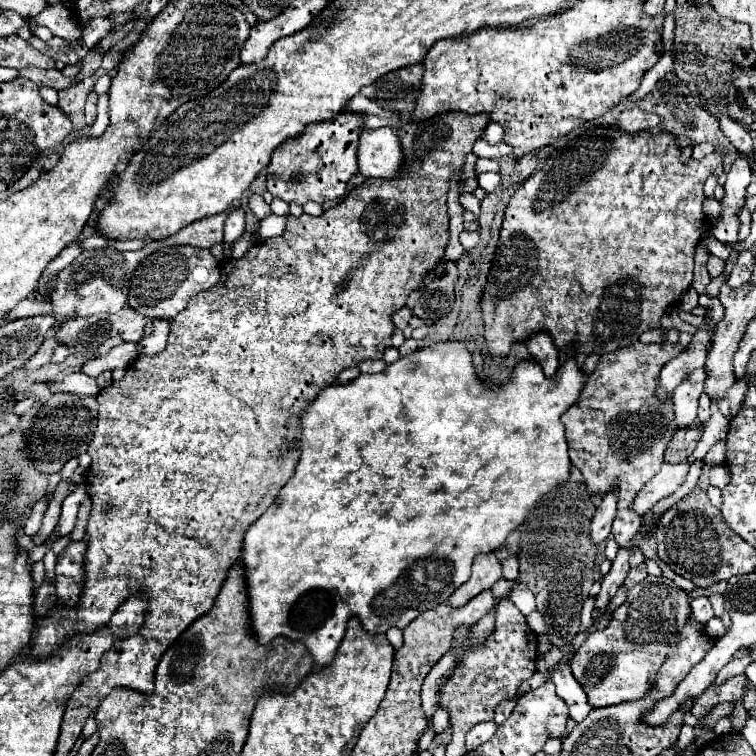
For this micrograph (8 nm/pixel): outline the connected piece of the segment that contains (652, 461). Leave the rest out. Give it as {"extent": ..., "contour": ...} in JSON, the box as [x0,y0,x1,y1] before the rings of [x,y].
{"extent":[561,342,681,548],"contour":[[[635,342],[617,352],[605,354],[595,372],[587,378],[579,400],[561,416],[567,428],[569,458],[581,470],[587,494],[611,490],[611,448],[623,448],[615,484],[619,488],[617,515],[613,520],[613,538],[619,548],[629,546],[641,528],[641,517],[632,509],[633,498],[651,480],[661,464],[663,452],[673,438],[677,424],[673,422],[673,400],[657,398],[657,374],[665,362],[681,354],[681,344],[641,344]]]}

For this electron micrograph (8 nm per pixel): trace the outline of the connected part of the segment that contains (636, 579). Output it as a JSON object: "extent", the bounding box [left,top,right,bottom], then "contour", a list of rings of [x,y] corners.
{"extent":[625,562,649,588],"contour":[[[641,562],[639,566],[635,566],[635,568],[629,570],[629,574],[627,574],[627,578],[625,578],[625,586],[627,586],[627,588],[633,588],[633,586],[639,584],[641,580],[645,580],[647,576],[649,576],[649,574],[647,574],[647,564]]]}

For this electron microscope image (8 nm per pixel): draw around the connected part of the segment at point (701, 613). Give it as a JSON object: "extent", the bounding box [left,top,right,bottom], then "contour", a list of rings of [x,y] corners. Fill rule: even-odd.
{"extent":[691,596,715,622],"contour":[[[701,596],[701,598],[695,598],[691,600],[691,612],[693,612],[693,618],[699,620],[699,622],[709,622],[715,614],[713,614],[713,608],[711,608],[711,602],[707,596]]]}

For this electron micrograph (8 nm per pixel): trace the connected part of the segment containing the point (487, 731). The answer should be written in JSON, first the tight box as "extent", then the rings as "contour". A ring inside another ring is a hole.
{"extent":[467,722,497,750],"contour":[[[483,722],[471,728],[467,734],[467,750],[475,750],[479,744],[487,742],[495,734],[495,730],[497,730],[495,722]]]}

